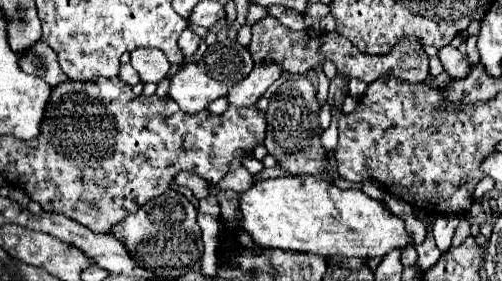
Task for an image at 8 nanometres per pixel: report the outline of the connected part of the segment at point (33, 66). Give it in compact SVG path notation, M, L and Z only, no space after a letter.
M43 41L35 43L27 53L21 55L19 67L29 75L41 77L51 87L57 87L67 79L57 63L57 53L53 53L53 49L49 49L49 45L45 45Z

